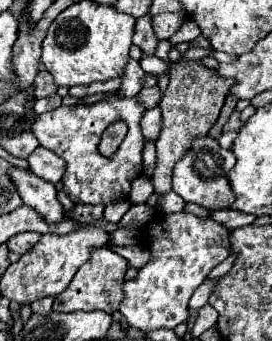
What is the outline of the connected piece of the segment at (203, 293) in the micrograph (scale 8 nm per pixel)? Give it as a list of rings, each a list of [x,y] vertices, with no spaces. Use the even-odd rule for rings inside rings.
[[[214,278],[214,280],[204,280],[196,290],[194,290],[194,294],[192,294],[192,298],[190,298],[190,302],[188,302],[188,306],[190,308],[202,308],[206,302],[208,302],[208,298],[210,298],[210,292],[214,290],[214,284],[218,284],[218,280],[220,278]]]

